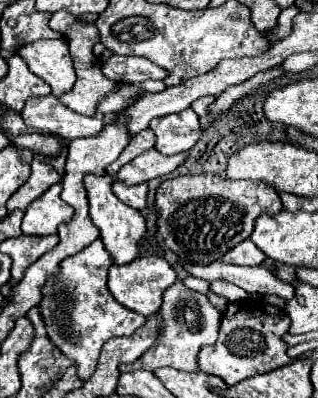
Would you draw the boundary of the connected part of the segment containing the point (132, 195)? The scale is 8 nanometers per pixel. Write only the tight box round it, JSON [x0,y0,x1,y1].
[112,181,148,211]

